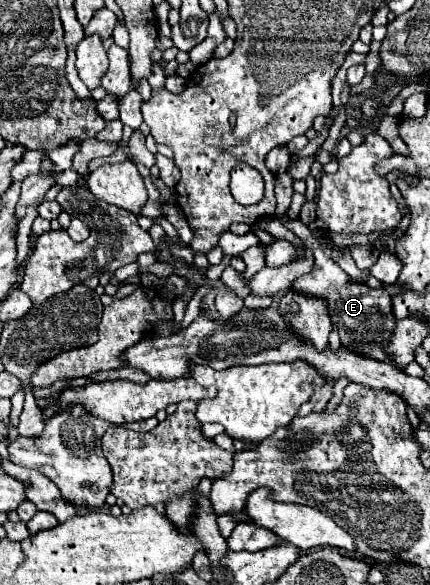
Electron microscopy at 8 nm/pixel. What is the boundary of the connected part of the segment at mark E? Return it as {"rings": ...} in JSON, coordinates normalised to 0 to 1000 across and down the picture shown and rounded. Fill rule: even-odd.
{"rings":[[[665,366],[651,374],[656,383],[686,403],[695,403],[714,421],[723,421],[728,434],[733,434],[733,451],[723,468],[714,468],[709,475],[691,475],[681,482],[681,496],[700,496],[705,503],[723,503],[737,509],[760,509],[765,516],[765,537],[770,537],[770,550],[779,561],[788,561],[788,574],[793,574],[793,588],[807,591],[812,598],[826,598],[830,605],[844,605],[853,612],[872,612],[900,622],[914,622],[909,612],[895,605],[895,581],[914,571],[919,561],[919,540],[909,537],[909,506],[877,492],[858,492],[849,485],[812,485],[812,472],[770,444],[770,427],[774,417],[760,414],[760,403],[733,403],[723,400],[716,386],[705,383],[695,374],[674,376]]]}

